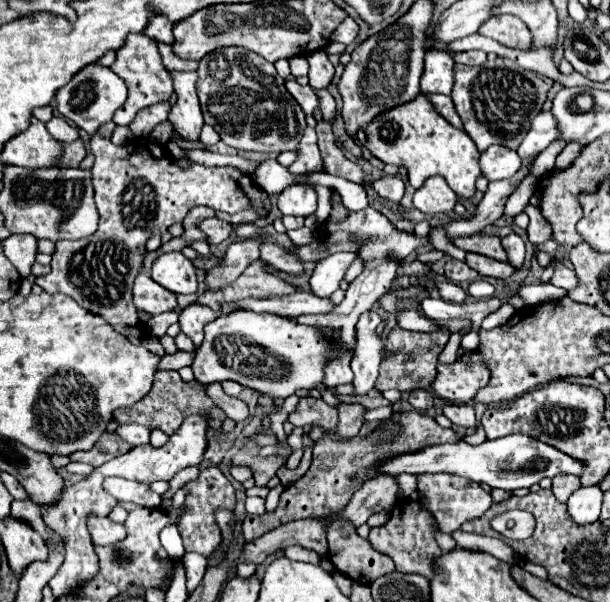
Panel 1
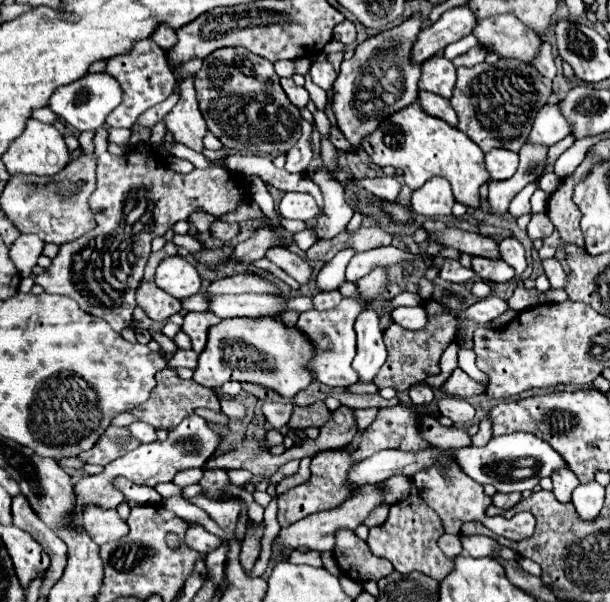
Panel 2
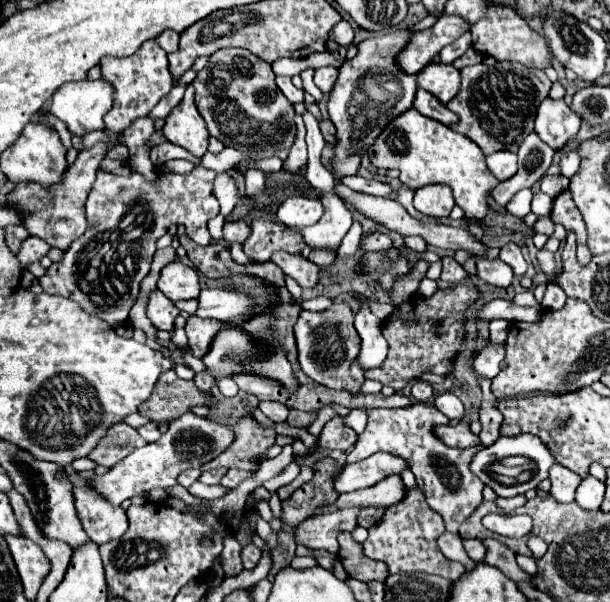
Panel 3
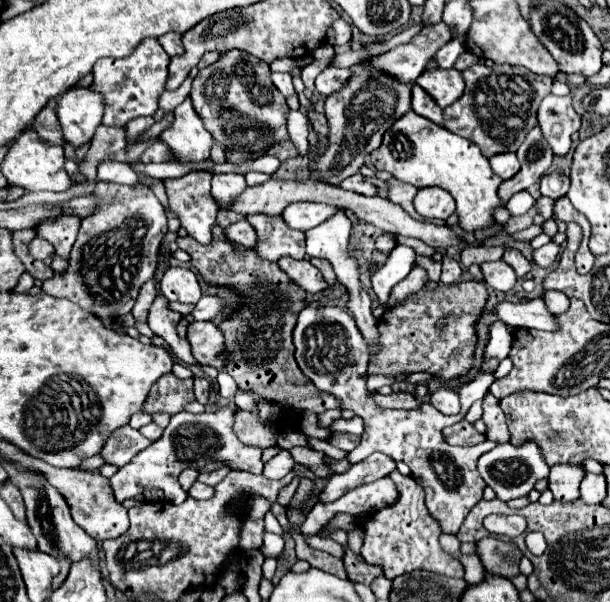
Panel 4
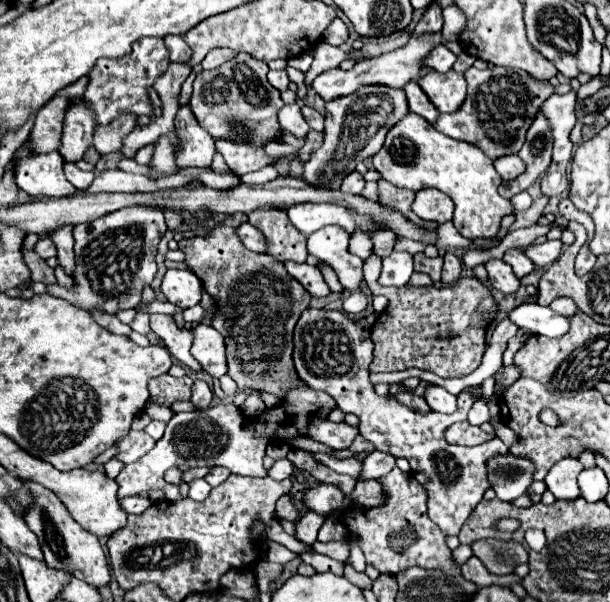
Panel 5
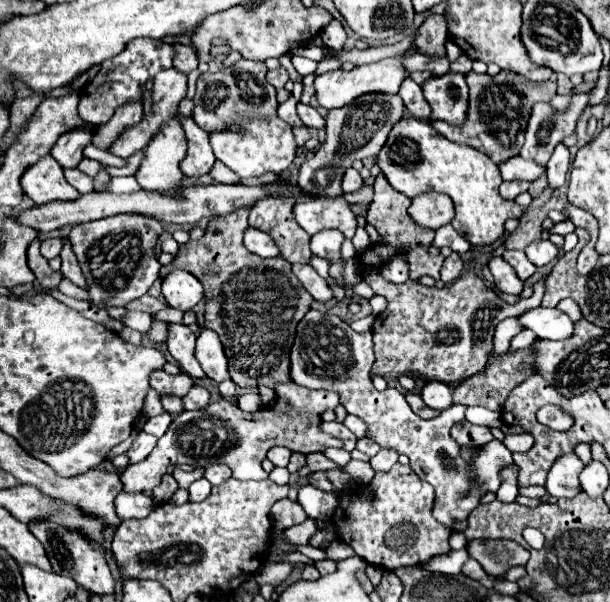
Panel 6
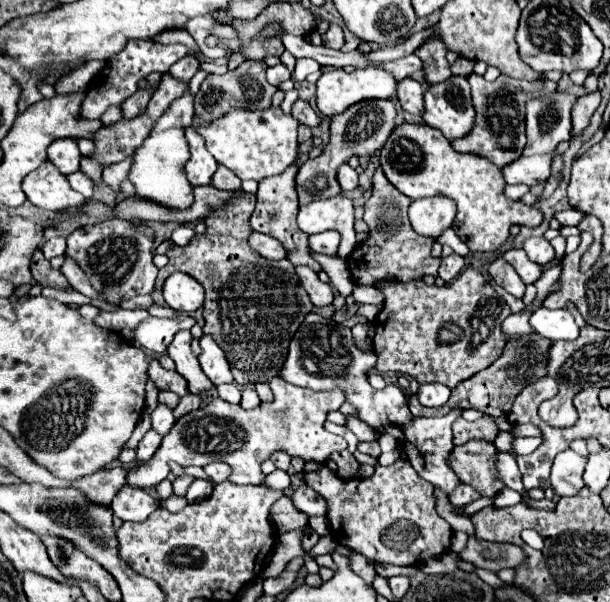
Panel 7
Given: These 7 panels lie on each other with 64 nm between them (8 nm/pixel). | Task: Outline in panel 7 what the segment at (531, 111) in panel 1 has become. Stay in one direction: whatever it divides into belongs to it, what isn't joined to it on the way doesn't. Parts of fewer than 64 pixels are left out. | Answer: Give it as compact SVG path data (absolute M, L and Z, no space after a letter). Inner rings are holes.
M472 74L472 76L468 76L468 82L472 86L472 100L474 100L474 108L476 108L476 124L474 124L472 132L468 136L456 140L452 144L452 148L456 152L462 152L462 154L484 156L492 164L496 164L498 168L504 168L510 162L514 162L516 158L520 158L524 144L526 144L526 134L524 134L526 100L536 98L536 96L550 96L552 92L556 92L556 82L544 82L544 88L536 94L522 92L518 88L520 82L510 78L510 76L504 76L504 74L500 74L494 82L486 82L482 76Z

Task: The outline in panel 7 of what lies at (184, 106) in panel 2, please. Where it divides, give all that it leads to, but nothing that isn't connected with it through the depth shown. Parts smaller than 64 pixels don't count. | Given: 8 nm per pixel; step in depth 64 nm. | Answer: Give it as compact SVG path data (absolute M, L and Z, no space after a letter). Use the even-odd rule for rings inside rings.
M190 126L186 128L186 140L190 144L190 154L192 158L186 164L186 176L192 186L204 186L212 182L212 176L218 168L218 162L210 156L210 152L204 146L204 140L196 130Z

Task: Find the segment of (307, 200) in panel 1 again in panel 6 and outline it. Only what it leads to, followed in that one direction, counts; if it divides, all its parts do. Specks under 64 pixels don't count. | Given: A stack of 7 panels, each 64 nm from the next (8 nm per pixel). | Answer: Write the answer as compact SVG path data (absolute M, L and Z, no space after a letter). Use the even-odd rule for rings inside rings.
M344 196L332 198L332 200L308 200L304 204L298 204L294 208L296 222L300 228L304 228L310 236L326 230L326 228L338 228L345 236L345 241L341 247L342 258L352 258L356 254L352 236L356 234L356 216L350 210L350 204Z

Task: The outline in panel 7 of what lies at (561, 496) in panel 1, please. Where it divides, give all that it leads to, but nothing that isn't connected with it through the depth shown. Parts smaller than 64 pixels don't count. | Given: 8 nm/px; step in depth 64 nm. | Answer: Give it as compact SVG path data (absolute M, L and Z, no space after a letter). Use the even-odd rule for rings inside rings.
M564 450L560 456L556 456L554 466L552 466L552 476L550 482L554 486L554 492L560 496L574 496L584 488L584 466L586 458L576 454L574 450Z

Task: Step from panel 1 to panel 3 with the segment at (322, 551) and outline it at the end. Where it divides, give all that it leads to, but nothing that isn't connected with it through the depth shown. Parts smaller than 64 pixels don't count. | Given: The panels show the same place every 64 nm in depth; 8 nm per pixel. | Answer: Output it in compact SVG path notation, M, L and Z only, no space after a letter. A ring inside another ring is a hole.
M346 508L332 514L322 514L314 518L306 518L296 528L296 542L312 548L312 550L328 550L332 554L338 554L338 540L336 536L340 532L352 532L356 528L356 516L360 510Z

